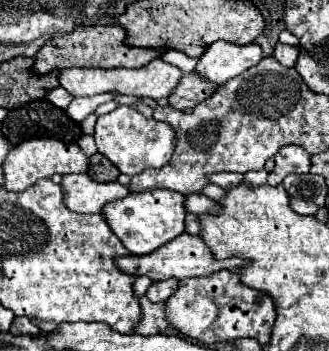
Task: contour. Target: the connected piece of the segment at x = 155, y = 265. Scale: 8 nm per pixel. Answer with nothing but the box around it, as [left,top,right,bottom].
[116,232,224,282]

